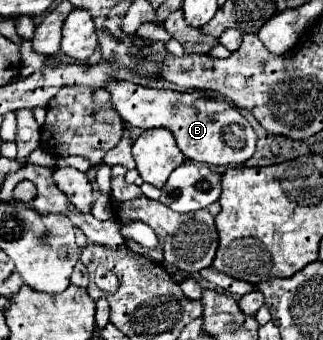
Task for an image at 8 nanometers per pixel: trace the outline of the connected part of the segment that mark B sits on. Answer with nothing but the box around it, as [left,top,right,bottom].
[104,81,256,165]

